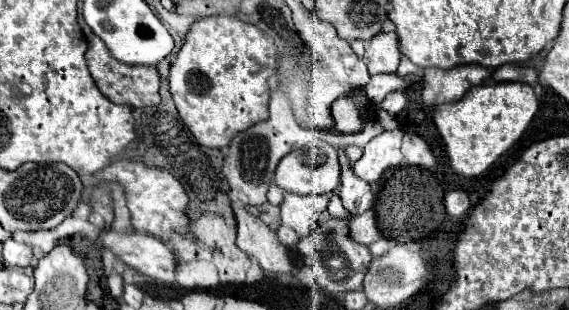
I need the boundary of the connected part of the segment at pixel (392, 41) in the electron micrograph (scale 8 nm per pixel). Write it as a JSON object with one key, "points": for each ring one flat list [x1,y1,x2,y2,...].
{"points":[[380,31,366,43,366,53,362,61,366,63,370,75,376,73,394,73,400,63,400,47,398,47,398,35,394,31,384,33]]}

